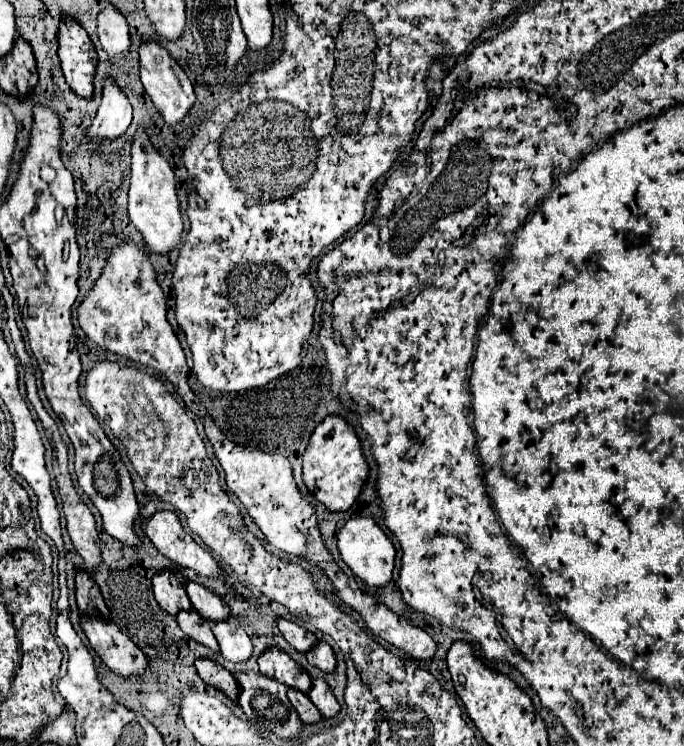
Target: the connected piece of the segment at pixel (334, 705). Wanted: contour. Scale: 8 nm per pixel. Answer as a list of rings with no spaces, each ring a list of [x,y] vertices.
[[[312,679],[312,687],[308,691],[308,697],[318,707],[322,717],[334,717],[340,711],[340,705],[324,679]]]

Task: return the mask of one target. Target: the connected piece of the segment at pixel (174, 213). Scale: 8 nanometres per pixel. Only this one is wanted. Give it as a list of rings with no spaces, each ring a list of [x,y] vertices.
[[[138,127],[136,133],[134,133],[130,157],[132,157],[132,179],[130,179],[128,215],[134,223],[134,227],[142,233],[148,251],[164,255],[172,247],[178,245],[180,235],[182,235],[182,227],[184,227],[180,203],[178,203],[178,197],[176,197],[174,171],[168,165],[168,161],[154,149],[144,127]]]

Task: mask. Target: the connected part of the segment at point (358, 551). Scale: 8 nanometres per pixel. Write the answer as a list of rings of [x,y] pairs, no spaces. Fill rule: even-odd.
[[[372,517],[350,519],[338,535],[338,549],[342,553],[344,563],[352,569],[352,573],[356,577],[360,577],[362,581],[366,581],[368,585],[382,587],[392,579],[396,549],[392,545],[392,541],[388,539],[388,535],[376,525],[376,521]]]

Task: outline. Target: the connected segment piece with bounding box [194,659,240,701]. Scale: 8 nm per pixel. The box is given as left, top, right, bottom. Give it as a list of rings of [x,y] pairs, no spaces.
[[[196,659],[194,665],[196,665],[198,675],[204,679],[204,683],[224,691],[230,699],[236,701],[240,691],[238,691],[238,683],[236,683],[236,679],[234,679],[234,675],[230,671],[226,671],[222,665],[218,665],[212,659]]]

